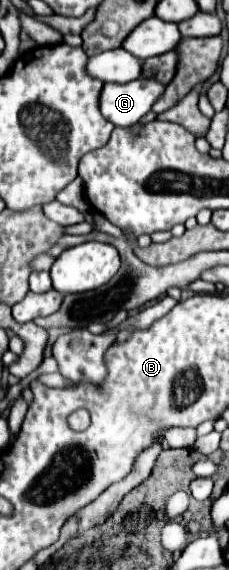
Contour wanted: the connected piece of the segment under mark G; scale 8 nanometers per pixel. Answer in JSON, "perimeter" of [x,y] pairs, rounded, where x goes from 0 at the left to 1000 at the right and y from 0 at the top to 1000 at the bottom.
{"perimeter":[[[585,139],[576,146],[454,146],[437,195],[507,223],[576,223],[664,195],[725,149],[681,139]]]}

